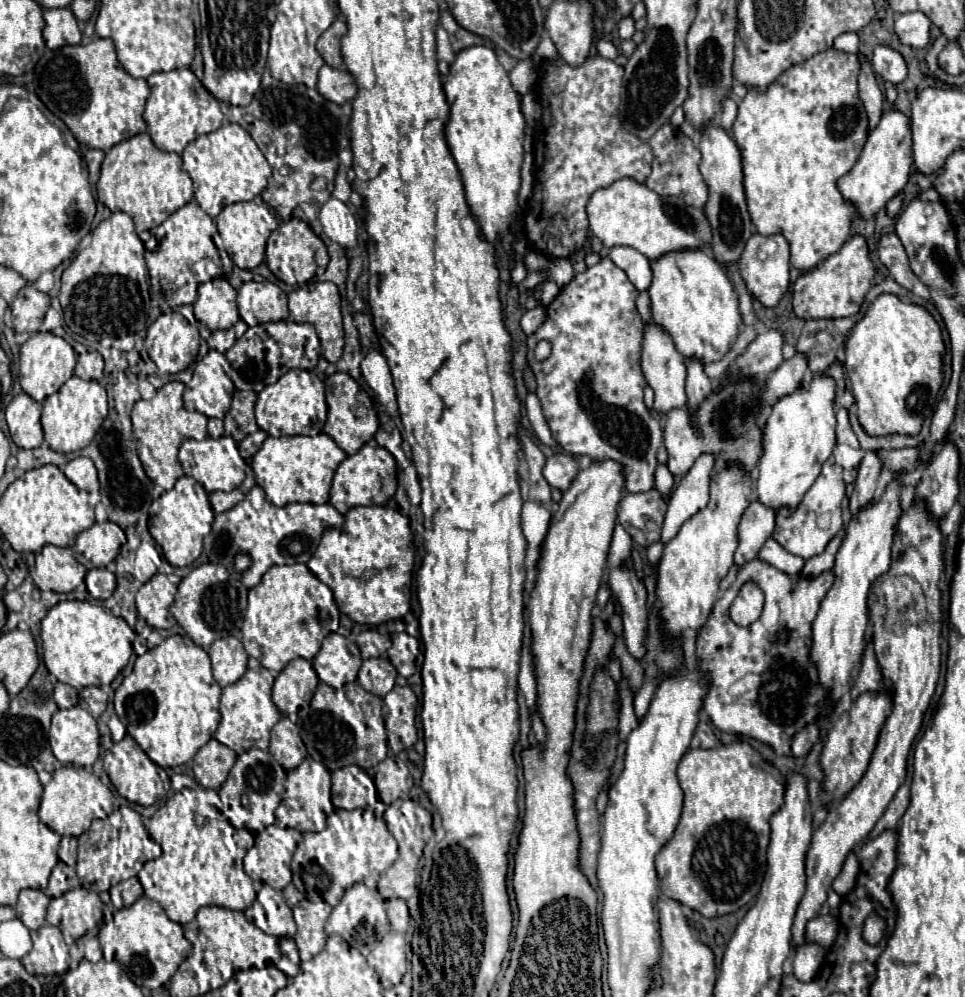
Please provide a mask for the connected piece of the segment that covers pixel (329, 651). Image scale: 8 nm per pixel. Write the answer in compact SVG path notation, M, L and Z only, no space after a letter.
M329 633L311 665L325 685L341 689L345 683L355 681L362 661L353 641L339 633Z

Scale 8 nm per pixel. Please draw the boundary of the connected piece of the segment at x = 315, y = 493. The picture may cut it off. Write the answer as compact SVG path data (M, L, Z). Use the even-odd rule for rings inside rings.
M319 433L315 437L279 437L279 439L267 437L261 449L253 455L251 467L257 483L265 489L267 499L273 505L277 507L289 503L317 505L329 501L333 473L345 457L347 455L325 433Z

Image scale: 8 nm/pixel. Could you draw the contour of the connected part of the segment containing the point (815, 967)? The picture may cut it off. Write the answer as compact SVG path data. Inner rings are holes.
M805 943L805 945L801 945L797 949L795 961L793 961L793 975L799 981L811 981L817 975L825 955L827 955L827 951L819 943Z

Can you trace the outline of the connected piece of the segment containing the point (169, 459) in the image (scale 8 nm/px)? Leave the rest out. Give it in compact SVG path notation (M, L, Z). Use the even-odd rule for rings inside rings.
M179 381L163 385L157 395L149 401L137 401L131 413L133 419L133 435L137 439L137 455L143 463L147 477L159 487L173 489L175 481L183 477L183 467L177 459L179 445L185 439L205 439L207 437L207 417L201 413L189 413L183 407L183 389L185 385Z

